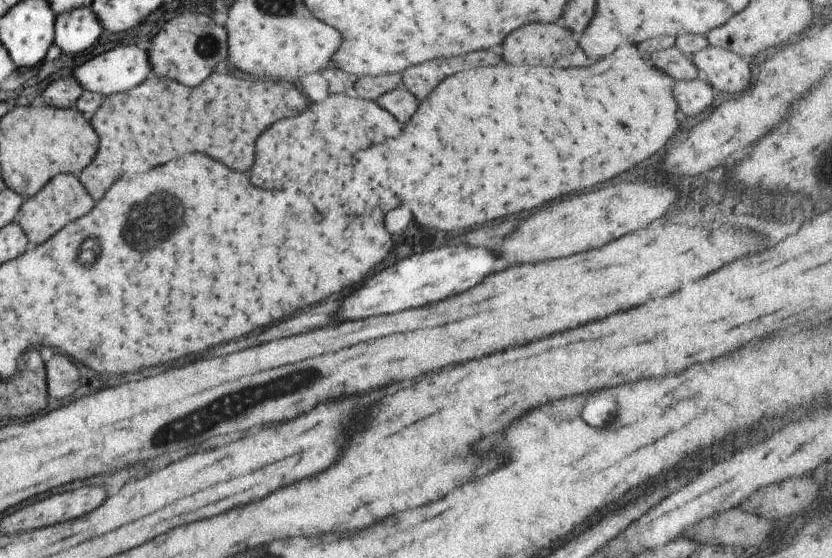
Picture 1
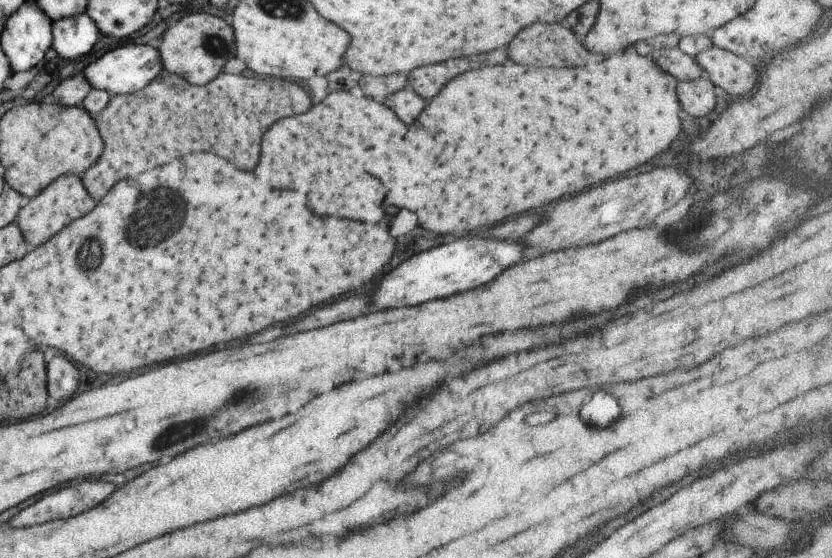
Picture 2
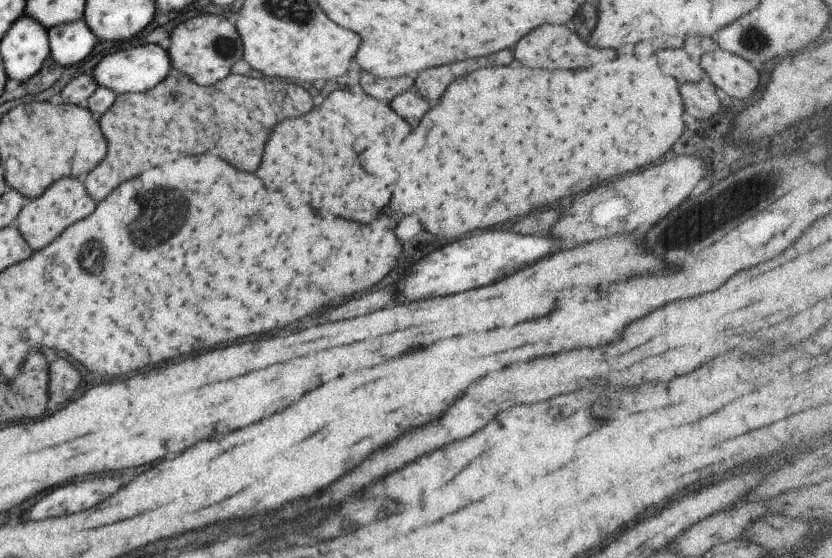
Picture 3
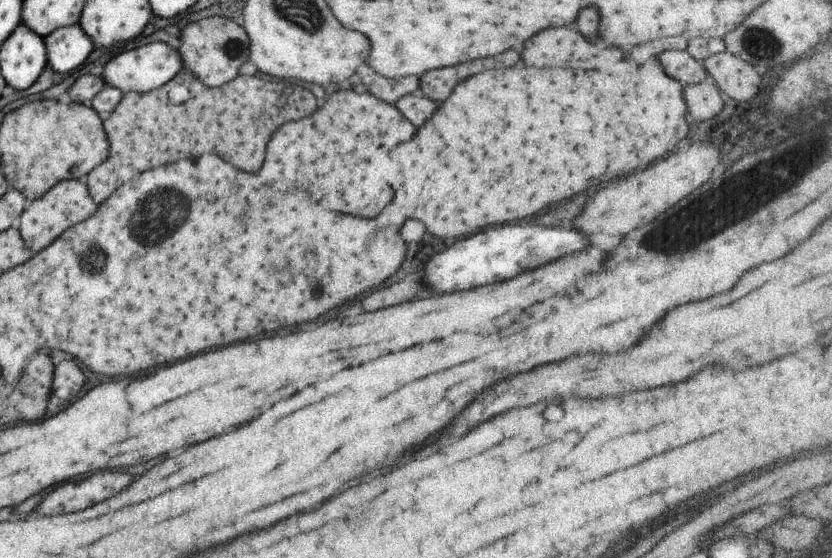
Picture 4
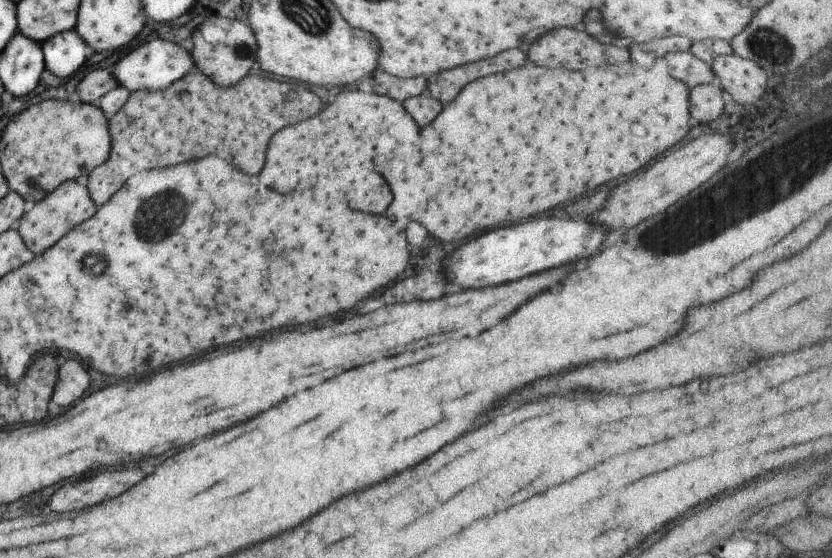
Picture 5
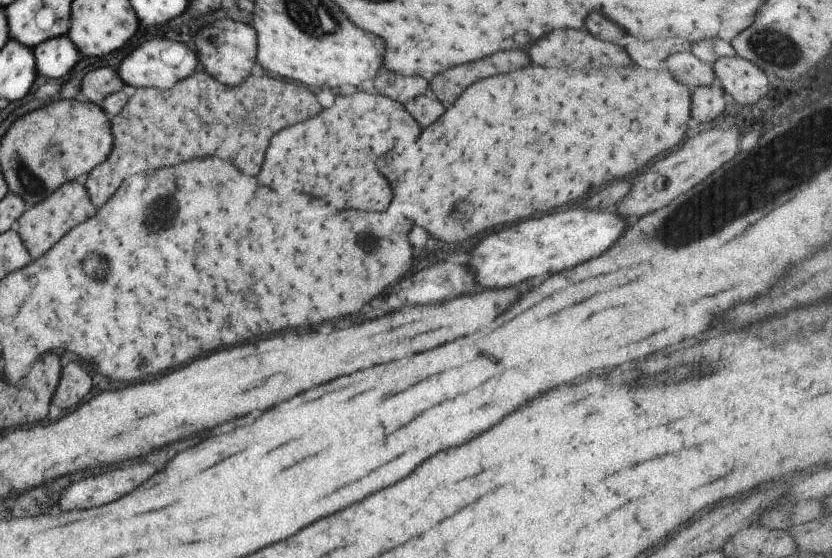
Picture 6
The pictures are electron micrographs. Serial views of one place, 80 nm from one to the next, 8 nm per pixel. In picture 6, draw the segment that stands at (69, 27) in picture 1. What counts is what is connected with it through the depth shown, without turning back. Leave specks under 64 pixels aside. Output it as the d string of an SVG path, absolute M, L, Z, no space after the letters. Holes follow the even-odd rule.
M68 35L40 43L33 47L33 53L37 72L55 79L66 76L83 58Z

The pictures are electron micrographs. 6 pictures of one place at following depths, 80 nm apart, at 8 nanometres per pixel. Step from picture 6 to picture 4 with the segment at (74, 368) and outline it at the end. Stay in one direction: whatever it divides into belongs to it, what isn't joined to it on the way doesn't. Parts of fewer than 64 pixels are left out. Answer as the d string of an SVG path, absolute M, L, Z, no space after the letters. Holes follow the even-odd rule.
M62 360L54 368L54 382L52 382L52 394L48 412L56 414L64 410L72 400L80 396L80 390L84 386L84 374L72 360Z

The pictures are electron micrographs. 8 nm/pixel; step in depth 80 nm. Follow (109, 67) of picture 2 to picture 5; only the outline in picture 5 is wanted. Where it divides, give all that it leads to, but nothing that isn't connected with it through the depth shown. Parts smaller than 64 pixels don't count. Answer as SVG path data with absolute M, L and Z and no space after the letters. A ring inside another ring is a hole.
M151 40L124 55L124 58L118 60L116 66L112 66L111 71L118 84L130 92L162 90L162 88L168 88L178 78L182 78L192 68L192 62L189 51L176 43L168 40Z

